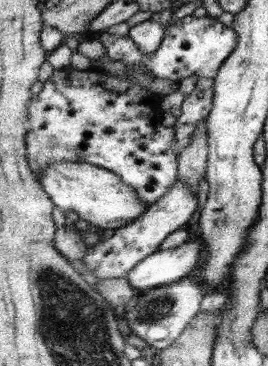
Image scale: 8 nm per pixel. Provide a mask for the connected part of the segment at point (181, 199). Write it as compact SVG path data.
M176 179L173 187L160 197L146 211L139 215L132 223L117 228L111 237L101 236L99 242L89 246L83 256L83 265L87 271L91 271L97 279L115 279L123 277L133 269L137 263L148 255L159 251L162 241L174 231L181 229L191 220L198 207L198 199L195 193L181 181Z

